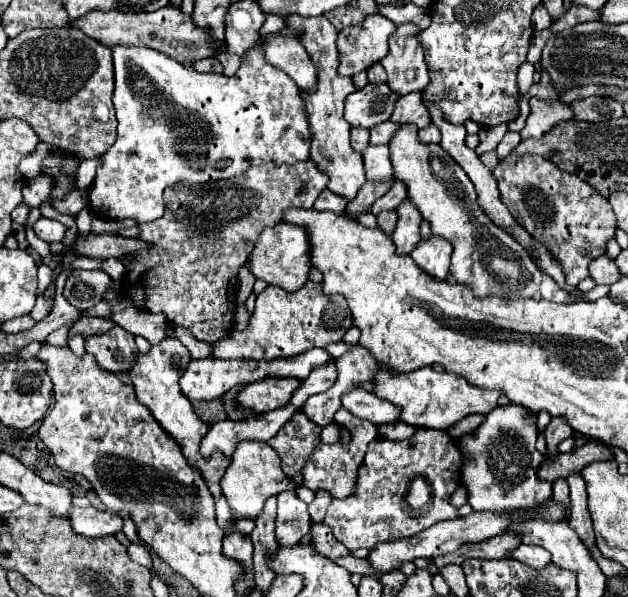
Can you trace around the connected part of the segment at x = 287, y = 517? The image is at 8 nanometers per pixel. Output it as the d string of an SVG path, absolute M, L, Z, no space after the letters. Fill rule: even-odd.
M282 491L278 495L278 517L276 517L276 541L284 547L300 543L310 531L308 505L296 497L294 491Z

